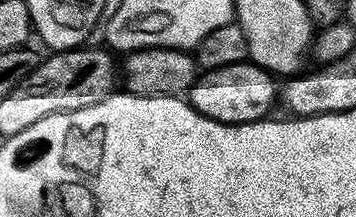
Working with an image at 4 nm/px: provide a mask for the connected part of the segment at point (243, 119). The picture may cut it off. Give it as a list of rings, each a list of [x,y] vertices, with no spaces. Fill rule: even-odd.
[[[244,62],[206,70],[196,79],[189,93],[189,103],[205,118],[222,124],[252,124],[272,115],[271,107],[277,104],[276,77],[256,64]]]

